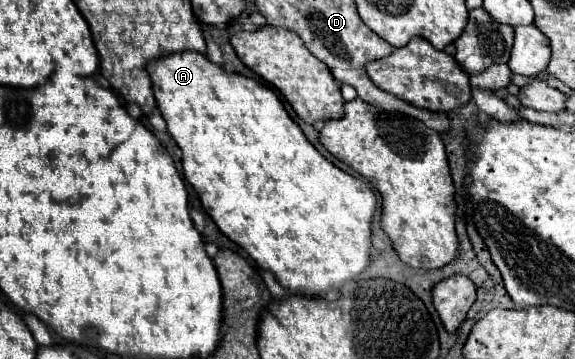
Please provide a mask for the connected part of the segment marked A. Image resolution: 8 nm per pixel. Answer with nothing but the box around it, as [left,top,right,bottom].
[147,50,377,296]

